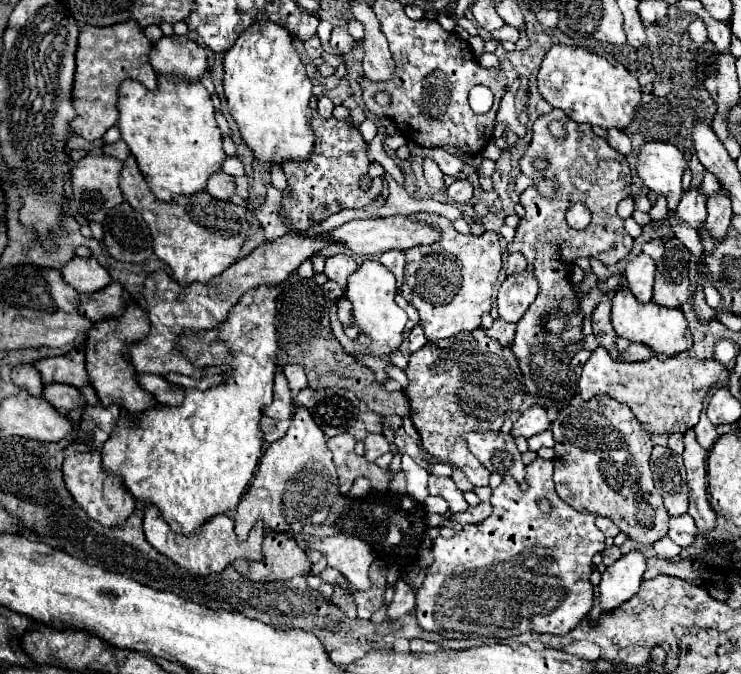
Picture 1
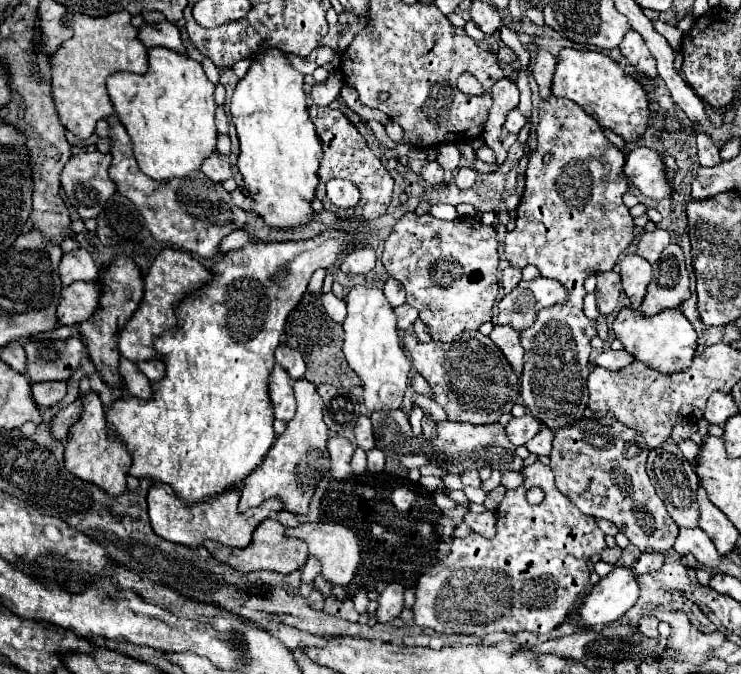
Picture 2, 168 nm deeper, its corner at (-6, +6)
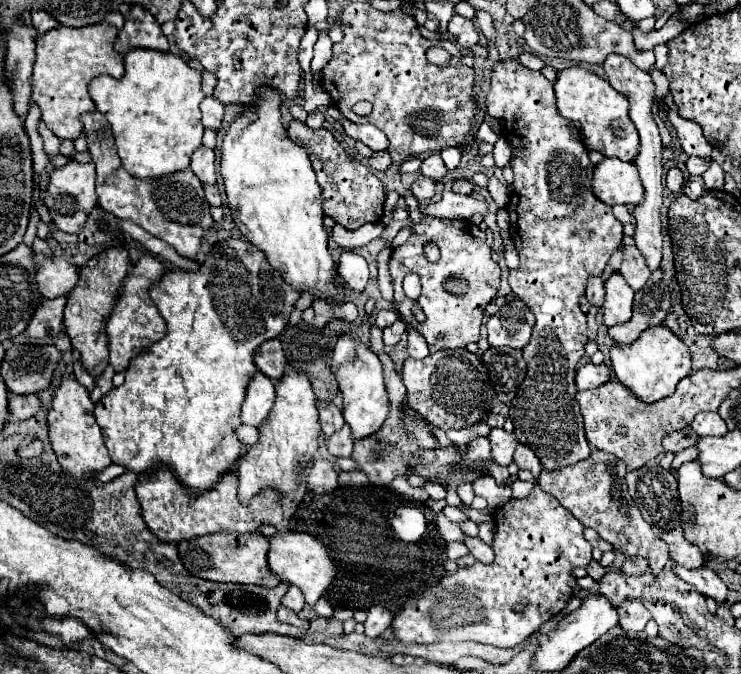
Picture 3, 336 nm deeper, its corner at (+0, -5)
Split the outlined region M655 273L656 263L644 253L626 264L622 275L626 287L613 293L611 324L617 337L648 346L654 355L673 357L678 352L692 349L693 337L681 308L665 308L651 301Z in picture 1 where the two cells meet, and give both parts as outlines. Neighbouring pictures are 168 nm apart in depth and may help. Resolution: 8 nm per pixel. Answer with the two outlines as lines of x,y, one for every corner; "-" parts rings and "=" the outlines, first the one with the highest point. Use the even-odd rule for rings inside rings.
640,254
630,260
623,270
622,280
632,292
636,301
651,302
656,263
647,254
=
627,286
613,293
611,324
617,337
648,346
654,355
673,357
678,352
692,349
693,337
681,308
665,308
652,301
642,304
636,301

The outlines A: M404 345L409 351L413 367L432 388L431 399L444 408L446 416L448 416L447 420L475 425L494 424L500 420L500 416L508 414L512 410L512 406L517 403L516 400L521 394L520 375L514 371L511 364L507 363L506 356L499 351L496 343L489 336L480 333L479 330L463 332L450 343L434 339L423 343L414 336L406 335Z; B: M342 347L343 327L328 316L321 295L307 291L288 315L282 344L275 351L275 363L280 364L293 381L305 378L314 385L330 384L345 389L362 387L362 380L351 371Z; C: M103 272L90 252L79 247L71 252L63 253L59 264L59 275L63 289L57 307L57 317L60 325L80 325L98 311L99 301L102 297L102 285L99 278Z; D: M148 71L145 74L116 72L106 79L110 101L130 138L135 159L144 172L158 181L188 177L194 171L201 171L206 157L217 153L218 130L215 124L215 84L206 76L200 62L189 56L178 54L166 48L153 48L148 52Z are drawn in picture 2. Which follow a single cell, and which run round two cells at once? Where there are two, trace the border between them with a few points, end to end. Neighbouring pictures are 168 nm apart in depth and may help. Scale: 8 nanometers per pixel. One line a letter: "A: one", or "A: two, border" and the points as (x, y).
A: one
B: two, border (282, 344), (292, 347), (303, 358), (306, 367), (305, 377)
C: two, border (98, 281), (79, 280), (63, 285)
D: one

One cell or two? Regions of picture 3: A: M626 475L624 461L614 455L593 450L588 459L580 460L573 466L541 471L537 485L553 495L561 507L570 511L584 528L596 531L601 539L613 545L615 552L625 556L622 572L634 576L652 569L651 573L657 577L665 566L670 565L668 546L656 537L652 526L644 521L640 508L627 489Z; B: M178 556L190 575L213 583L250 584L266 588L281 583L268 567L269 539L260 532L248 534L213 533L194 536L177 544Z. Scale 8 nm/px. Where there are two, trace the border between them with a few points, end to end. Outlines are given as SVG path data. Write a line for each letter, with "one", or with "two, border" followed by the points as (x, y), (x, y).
A: two, border (625, 558), (639, 555), (647, 561), (649, 568)
B: one

